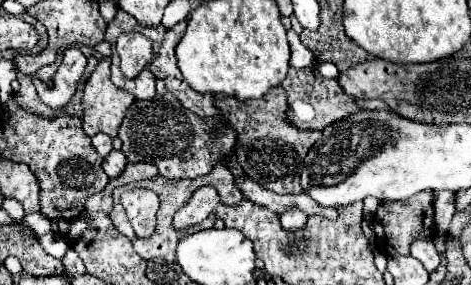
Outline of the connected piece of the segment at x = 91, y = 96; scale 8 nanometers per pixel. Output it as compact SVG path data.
M103 57L85 83L83 129L89 137L95 133L107 133L109 137L115 137L127 109L135 101L135 97L111 83L109 65L111 57Z

